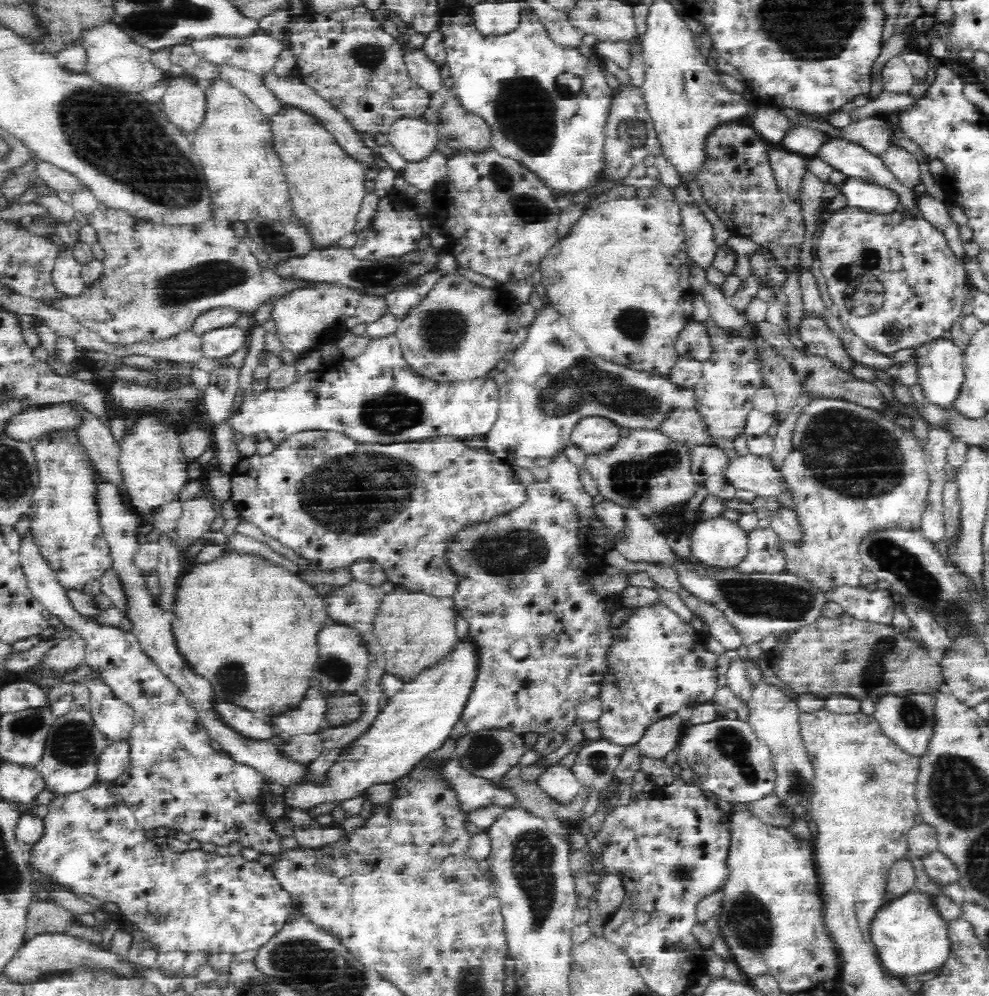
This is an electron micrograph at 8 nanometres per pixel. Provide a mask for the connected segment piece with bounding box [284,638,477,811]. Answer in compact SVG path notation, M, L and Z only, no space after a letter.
M466 638L466 642L457 642L456 646L452 649L452 652L448 653L448 656L444 657L444 660L440 660L440 662L437 662L436 664L432 665L431 667L425 668L420 674L417 674L410 682L404 683L404 688L400 689L400 692L397 692L394 696L391 696L388 698L387 705L382 707L379 710L379 713L377 714L376 718L373 720L373 723L368 727L368 730L366 732L361 733L360 736L356 738L356 740L352 741L347 747L344 747L341 750L341 753L336 757L336 760L328 767L328 770L324 773L323 779L312 779L310 775L307 775L306 770L306 776L304 776L303 779L300 779L296 781L295 783L292 783L291 785L288 785L285 788L284 798L285 798L285 804L290 805L294 808L302 809L303 811L306 811L308 809L314 808L316 806L320 806L320 804L342 804L342 802L346 802L346 800L350 800L350 798L356 798L356 796L361 796L367 788L370 788L370 786L374 786L374 784L391 784L395 780L398 780L401 776L404 776L407 772L410 772L412 770L412 767L417 763L420 762L429 752L435 751L437 748L440 748L441 744L444 744L444 741L446 741L453 729L453 726L457 723L457 720L461 717L463 706L465 705L466 699L468 698L468 693L470 692L470 689L472 688L474 679L476 678L476 669L477 669L477 660L476 660L476 652L473 651L473 646L471 645L470 639Z

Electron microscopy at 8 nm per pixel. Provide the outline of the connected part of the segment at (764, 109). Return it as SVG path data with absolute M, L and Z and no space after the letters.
M765 105L757 108L750 125L768 144L780 143L788 130L799 128L799 124L793 122L782 111Z

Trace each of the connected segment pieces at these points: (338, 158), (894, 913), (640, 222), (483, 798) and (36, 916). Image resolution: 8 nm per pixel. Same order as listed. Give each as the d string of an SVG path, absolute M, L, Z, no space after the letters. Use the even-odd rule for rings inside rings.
M283 108L271 119L271 131L273 147L288 176L292 210L304 225L311 245L316 249L337 246L340 238L353 232L362 199L367 193L365 167L342 150L331 132L302 110Z
M914 890L893 897L878 909L870 921L870 939L886 973L900 980L936 970L950 952L946 921L938 914L928 894Z
M654 197L608 200L582 210L582 218L572 225L568 236L549 248L539 265L547 304L567 318L569 326L585 342L587 349L604 360L637 371L666 377L679 357L675 351L678 333L692 320L691 289L686 268L689 257L679 203Z
M456 758L440 766L440 776L442 771L452 787L456 789L460 807L467 813L488 807L516 809L520 804L516 791L496 787L492 781L479 776L471 776L471 773L465 771Z
M34 899L29 906L24 941L39 934L64 934L75 920L75 914L52 900Z

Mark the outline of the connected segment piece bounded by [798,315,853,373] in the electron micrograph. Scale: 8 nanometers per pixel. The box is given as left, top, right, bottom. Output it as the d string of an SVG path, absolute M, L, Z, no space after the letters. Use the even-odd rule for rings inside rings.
M804 315L798 333L802 342L806 345L805 353L830 359L842 371L850 373L852 358L849 358L844 352L842 343L823 320Z

